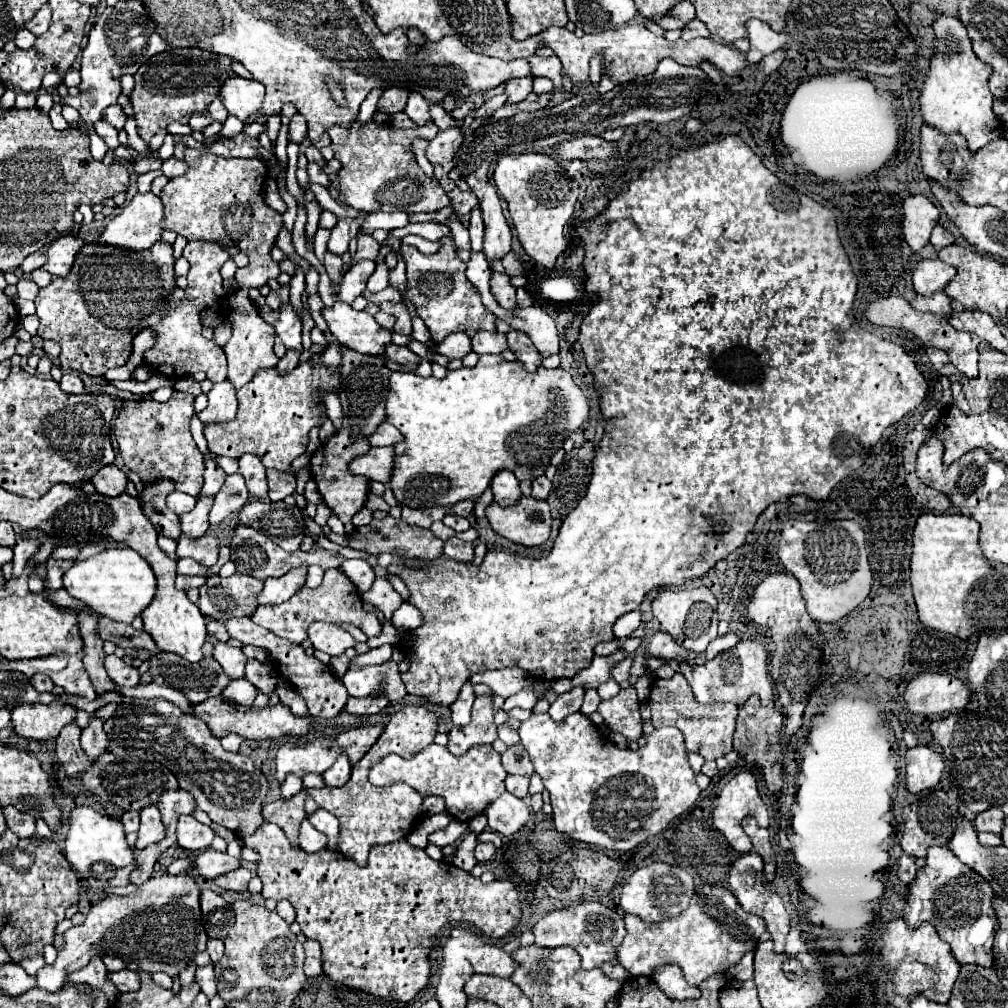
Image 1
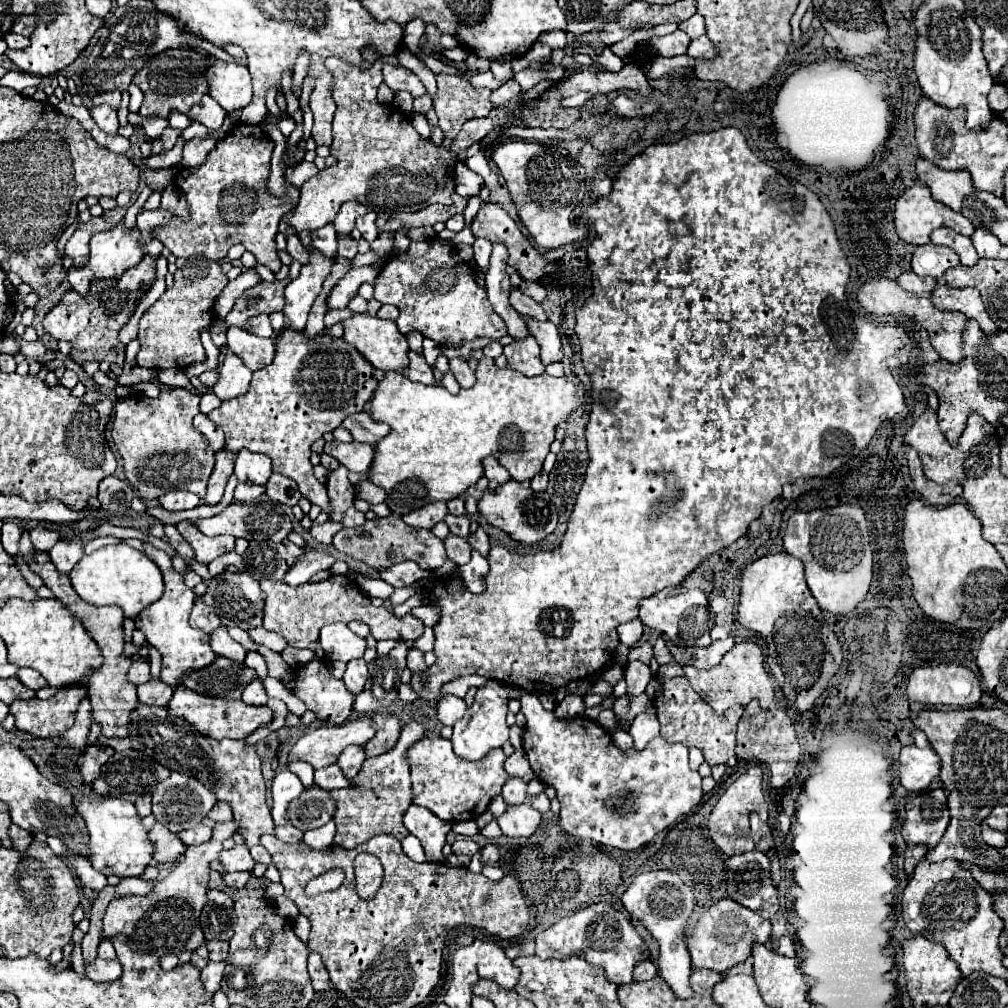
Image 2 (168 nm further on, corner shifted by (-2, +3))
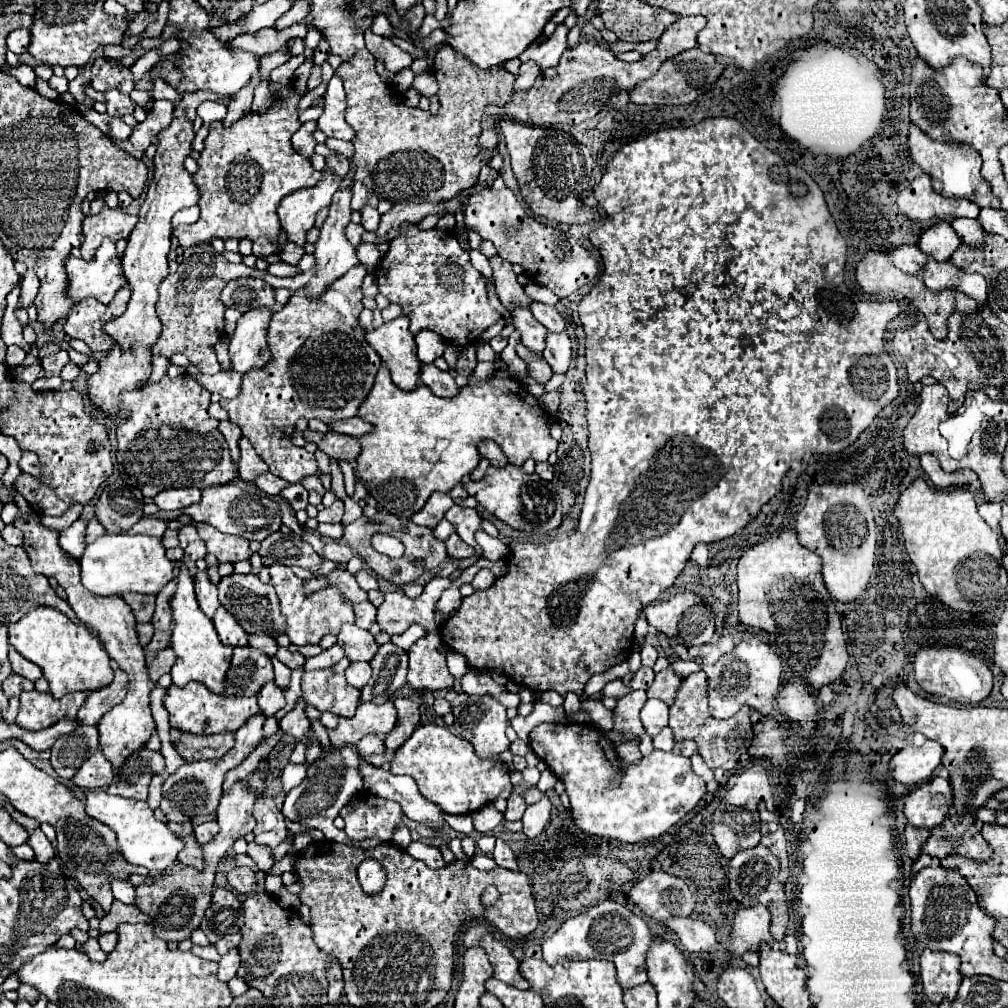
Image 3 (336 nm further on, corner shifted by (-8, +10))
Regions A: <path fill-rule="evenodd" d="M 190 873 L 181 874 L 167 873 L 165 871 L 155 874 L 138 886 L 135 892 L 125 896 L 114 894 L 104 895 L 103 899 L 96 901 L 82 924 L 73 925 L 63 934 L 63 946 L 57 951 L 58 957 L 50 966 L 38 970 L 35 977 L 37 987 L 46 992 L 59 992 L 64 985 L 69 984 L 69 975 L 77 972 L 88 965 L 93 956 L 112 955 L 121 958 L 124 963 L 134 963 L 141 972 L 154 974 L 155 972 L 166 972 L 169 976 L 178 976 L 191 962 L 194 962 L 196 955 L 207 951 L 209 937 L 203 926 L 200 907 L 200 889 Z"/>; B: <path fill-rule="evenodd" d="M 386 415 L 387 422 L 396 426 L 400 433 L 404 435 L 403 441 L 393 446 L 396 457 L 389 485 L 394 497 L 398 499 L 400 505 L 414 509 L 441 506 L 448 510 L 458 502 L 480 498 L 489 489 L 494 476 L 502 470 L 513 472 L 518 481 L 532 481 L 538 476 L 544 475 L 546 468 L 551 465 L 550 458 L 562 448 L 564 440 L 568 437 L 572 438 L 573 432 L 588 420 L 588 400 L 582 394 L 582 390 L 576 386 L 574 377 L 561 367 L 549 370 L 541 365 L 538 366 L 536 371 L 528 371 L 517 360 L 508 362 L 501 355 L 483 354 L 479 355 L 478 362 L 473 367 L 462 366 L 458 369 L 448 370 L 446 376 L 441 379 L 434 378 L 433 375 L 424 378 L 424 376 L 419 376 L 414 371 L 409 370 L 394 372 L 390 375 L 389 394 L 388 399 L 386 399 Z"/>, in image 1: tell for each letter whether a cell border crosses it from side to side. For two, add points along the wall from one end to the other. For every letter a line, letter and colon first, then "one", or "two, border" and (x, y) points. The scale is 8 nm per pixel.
A: one
B: one

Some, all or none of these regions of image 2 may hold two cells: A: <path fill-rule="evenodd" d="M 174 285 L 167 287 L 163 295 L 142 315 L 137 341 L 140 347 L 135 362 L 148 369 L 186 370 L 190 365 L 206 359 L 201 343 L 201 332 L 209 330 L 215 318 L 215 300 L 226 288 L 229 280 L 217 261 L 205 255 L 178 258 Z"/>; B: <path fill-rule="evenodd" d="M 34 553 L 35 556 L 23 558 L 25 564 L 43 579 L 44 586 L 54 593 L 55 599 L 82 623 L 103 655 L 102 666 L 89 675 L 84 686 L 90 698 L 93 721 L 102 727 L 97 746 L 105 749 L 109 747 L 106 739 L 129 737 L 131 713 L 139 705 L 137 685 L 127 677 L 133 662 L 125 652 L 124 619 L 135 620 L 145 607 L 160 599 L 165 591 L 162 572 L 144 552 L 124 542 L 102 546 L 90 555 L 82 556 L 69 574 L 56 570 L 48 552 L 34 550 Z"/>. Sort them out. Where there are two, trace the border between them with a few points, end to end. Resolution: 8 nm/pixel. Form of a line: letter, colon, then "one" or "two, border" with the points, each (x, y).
A: one
B: two, border (69, 574), (71, 586), (87, 602), (97, 605), (115, 604), (121, 608), (125, 616)

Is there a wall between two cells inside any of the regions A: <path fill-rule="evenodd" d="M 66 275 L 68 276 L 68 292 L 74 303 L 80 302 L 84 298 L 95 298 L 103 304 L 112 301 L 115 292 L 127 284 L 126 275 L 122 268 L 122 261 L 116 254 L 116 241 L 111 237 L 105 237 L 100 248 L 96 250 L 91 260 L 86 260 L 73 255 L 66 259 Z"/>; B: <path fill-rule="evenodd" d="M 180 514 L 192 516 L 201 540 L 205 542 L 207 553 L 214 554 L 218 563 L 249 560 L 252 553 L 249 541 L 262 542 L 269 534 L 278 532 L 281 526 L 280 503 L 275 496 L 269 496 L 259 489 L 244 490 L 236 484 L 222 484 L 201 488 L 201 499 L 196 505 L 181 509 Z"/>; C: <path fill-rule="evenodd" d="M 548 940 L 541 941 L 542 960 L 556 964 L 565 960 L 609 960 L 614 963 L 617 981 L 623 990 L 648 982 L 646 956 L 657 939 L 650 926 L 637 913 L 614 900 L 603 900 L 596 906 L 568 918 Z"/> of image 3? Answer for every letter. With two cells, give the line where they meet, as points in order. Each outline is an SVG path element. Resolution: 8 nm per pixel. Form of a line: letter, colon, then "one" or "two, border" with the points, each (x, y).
A: one
B: two, border (193, 522), (203, 521), (210, 523), (222, 532), (242, 535), (249, 540)
C: one

